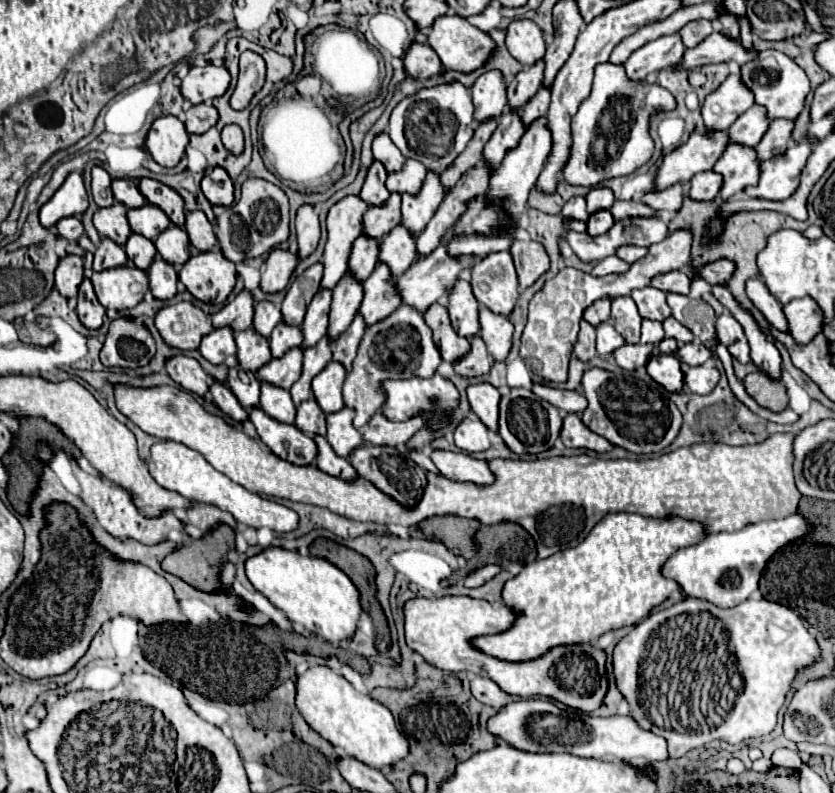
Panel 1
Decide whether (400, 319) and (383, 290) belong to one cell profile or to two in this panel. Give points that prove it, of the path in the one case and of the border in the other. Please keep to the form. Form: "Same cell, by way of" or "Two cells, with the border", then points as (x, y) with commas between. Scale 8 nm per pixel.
Two cells, with the border (365, 326), (375, 325), (375, 322), (383, 321), (383, 318), (386, 318), (388, 317), (388, 315), (391, 315), (402, 304)

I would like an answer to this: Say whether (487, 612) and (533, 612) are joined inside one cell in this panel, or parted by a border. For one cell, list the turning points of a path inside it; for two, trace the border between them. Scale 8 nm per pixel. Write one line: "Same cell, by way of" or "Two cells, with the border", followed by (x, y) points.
Two cells, with the border (503, 602), (520, 613), (511, 629), (504, 631), (504, 633), (476, 638)

